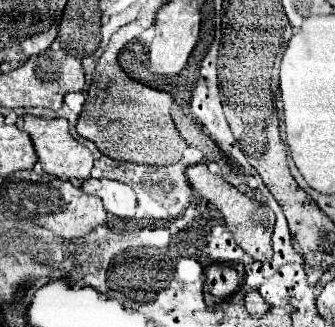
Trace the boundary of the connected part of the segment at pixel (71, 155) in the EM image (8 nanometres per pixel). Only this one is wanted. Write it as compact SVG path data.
M20 116L16 126L24 132L30 134L34 150L38 154L38 162L42 164L42 170L46 174L54 174L58 178L80 178L86 180L90 178L90 170L92 170L92 154L86 146L82 146L80 142L76 142L70 132L68 132L68 120L66 118L40 118L40 116Z

